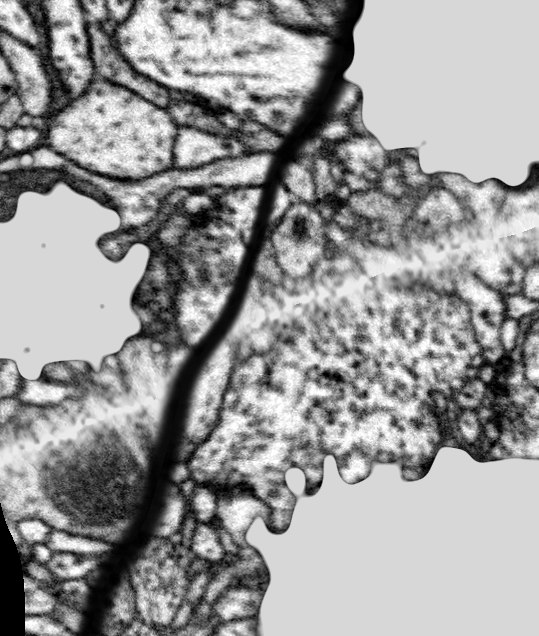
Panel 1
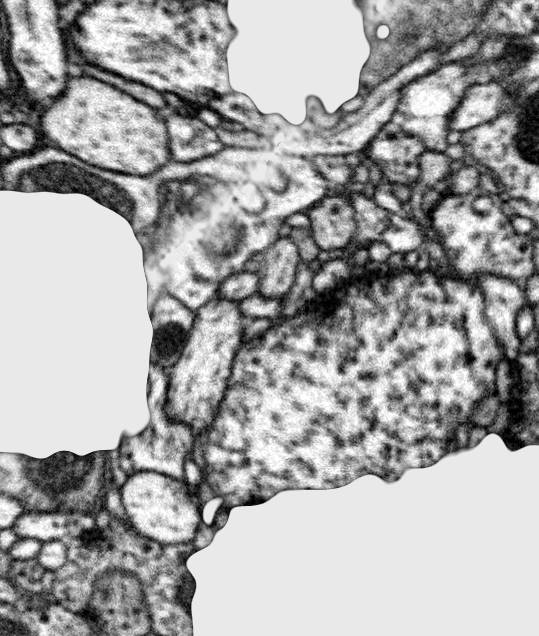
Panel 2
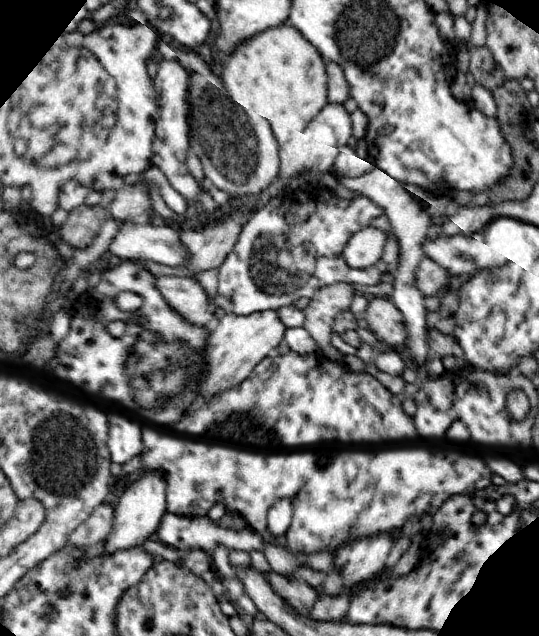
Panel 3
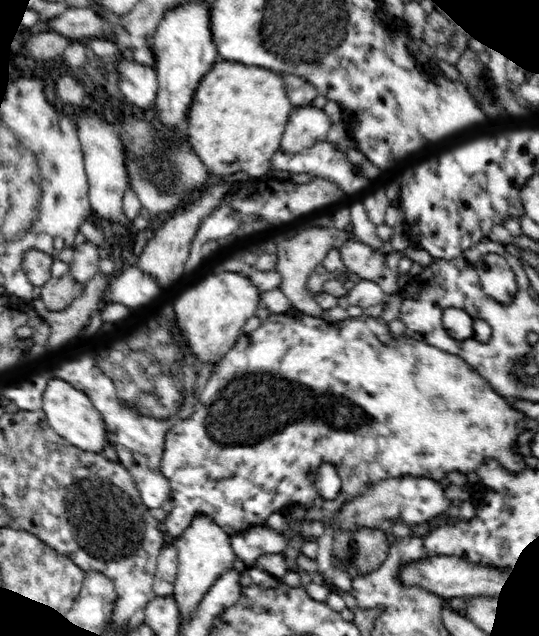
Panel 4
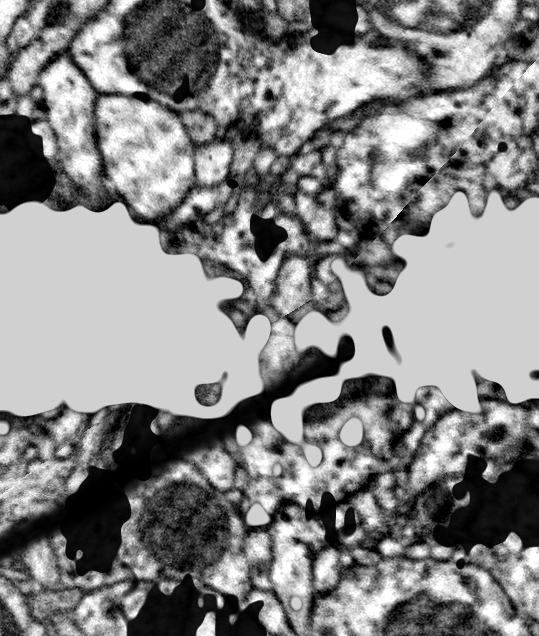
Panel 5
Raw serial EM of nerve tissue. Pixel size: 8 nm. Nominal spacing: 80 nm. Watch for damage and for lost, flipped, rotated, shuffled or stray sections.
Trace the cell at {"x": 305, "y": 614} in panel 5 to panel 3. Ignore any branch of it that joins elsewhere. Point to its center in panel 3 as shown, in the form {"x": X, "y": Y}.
{"x": 138, "y": 516}

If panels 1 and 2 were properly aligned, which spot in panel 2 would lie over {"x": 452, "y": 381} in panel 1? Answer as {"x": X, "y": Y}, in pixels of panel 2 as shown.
{"x": 463, "y": 390}

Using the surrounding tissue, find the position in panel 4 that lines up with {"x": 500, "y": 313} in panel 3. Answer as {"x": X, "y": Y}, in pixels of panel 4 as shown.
{"x": 442, "y": 201}

